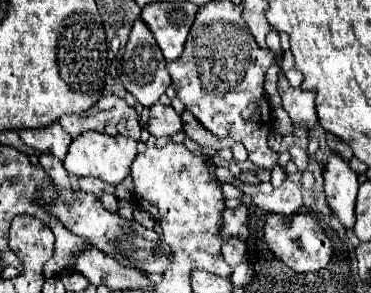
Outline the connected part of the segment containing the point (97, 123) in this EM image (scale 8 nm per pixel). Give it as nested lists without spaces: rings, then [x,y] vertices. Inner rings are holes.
[[[104,96],[100,98],[88,112],[84,114],[72,114],[60,118],[62,128],[72,138],[78,138],[80,134],[88,130],[104,132],[110,136],[126,136],[126,138],[140,138],[140,124],[136,110],[130,108],[122,98],[118,96]]]

